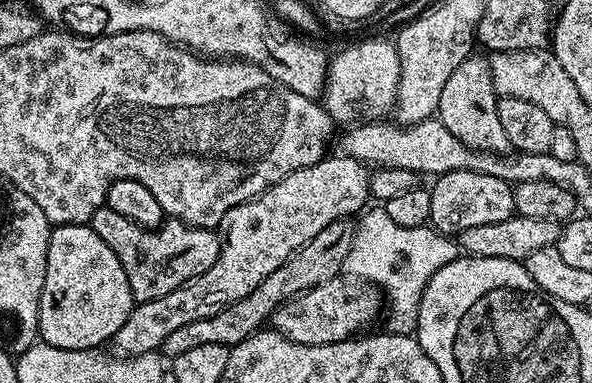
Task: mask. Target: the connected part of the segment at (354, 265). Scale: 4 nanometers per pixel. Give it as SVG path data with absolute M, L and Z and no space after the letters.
M372 206L356 223L356 236L350 245L350 253L346 253L343 274L382 292L386 300L386 319L388 315L387 330L391 334L412 335L416 330L422 293L430 277L434 277L442 265L450 265L450 261L458 258L458 243L431 225L406 229L406 225L397 225L383 206Z

